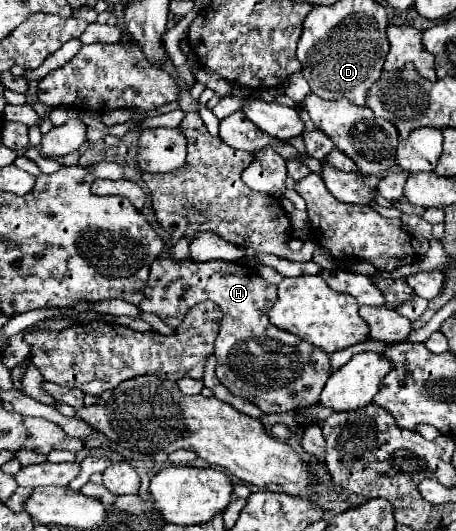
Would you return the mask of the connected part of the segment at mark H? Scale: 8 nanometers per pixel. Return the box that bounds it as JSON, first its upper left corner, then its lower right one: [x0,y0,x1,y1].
[139,258,329,412]

